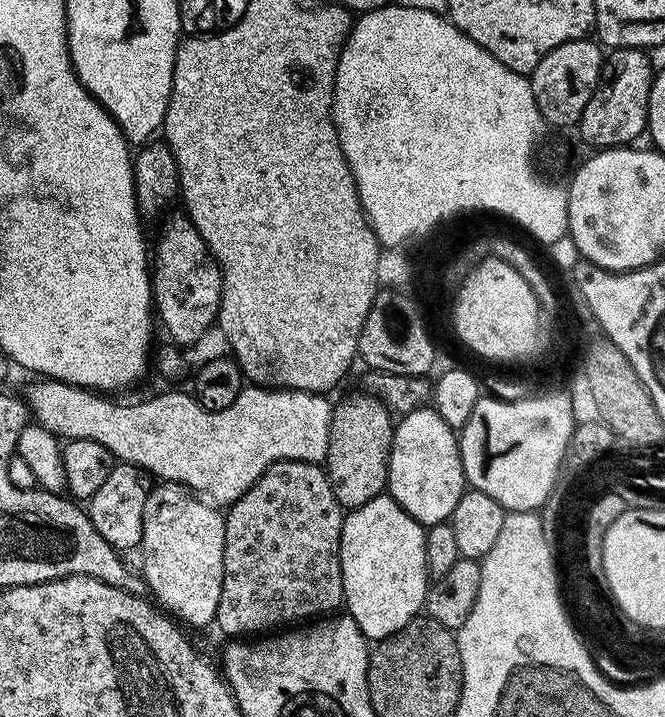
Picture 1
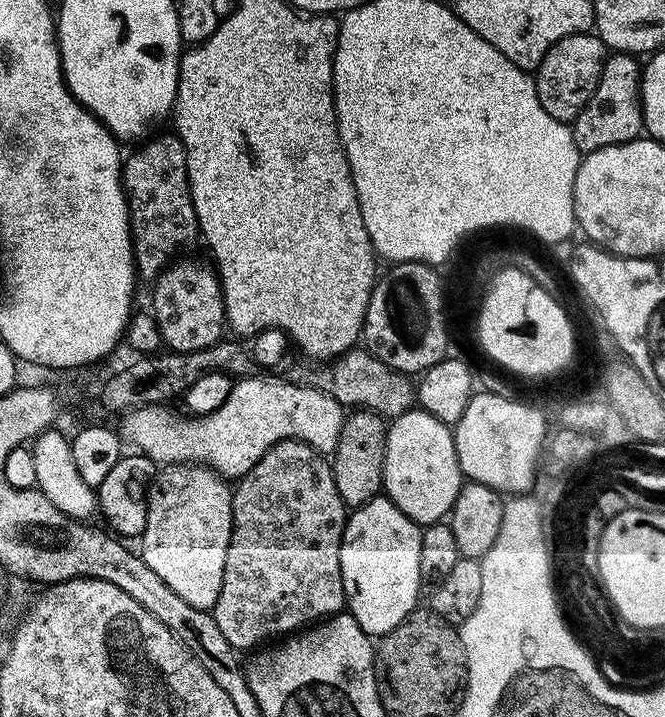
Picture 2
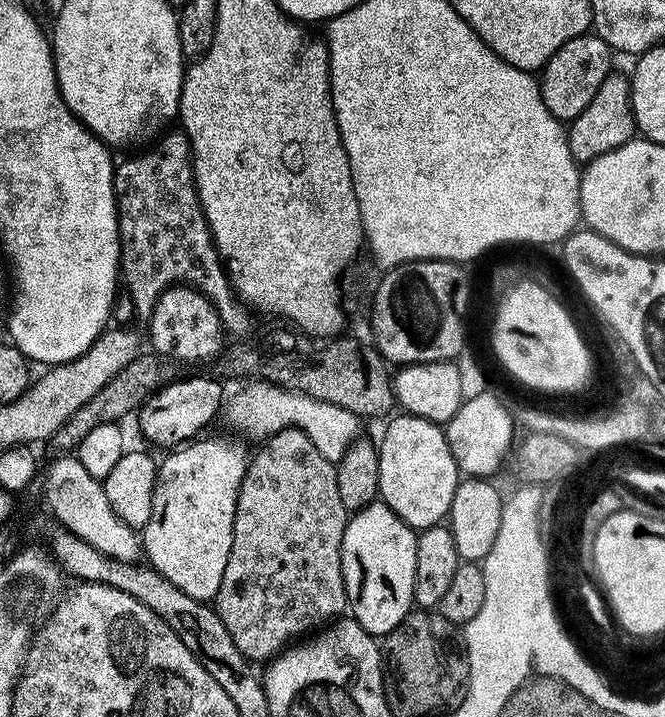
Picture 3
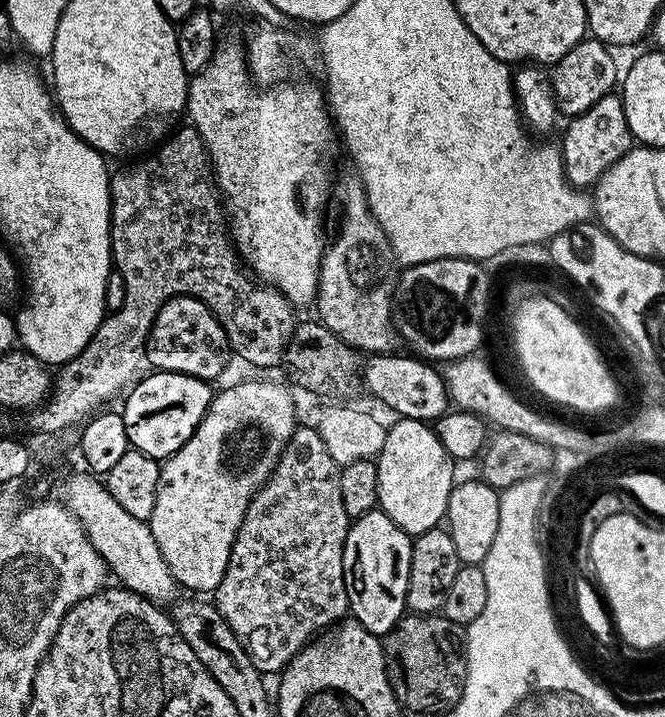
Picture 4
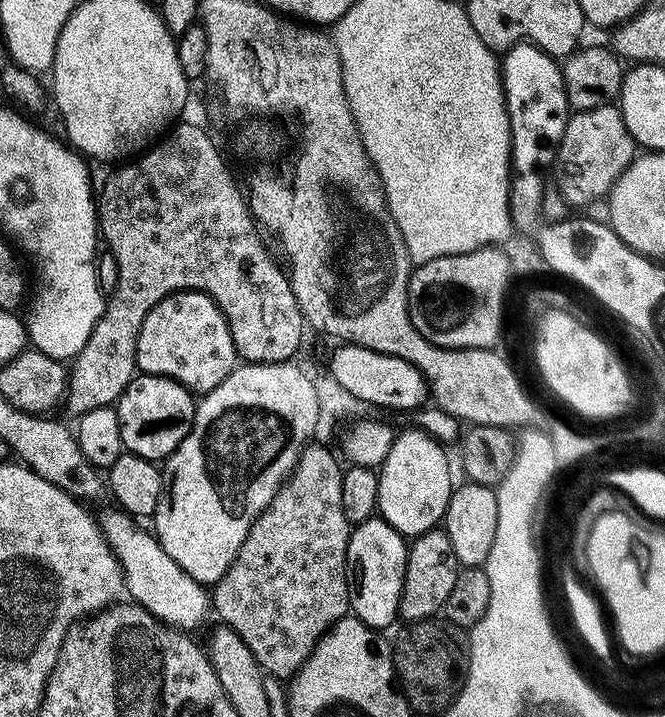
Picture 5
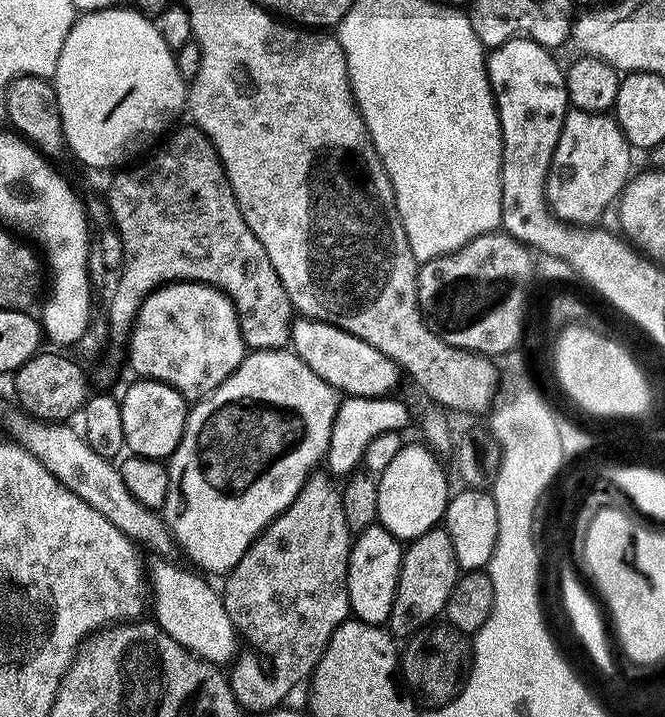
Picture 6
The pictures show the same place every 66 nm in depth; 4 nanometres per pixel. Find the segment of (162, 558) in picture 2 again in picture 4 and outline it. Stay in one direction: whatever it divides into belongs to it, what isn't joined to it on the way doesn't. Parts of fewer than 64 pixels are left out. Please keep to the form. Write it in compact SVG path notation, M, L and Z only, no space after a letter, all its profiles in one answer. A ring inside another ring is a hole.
M244 380L241 384L230 385L225 392L217 391L212 397L212 404L208 407L208 413L202 418L198 430L194 430L190 442L186 442L186 446L182 446L182 450L178 450L173 456L169 456L167 460L161 463L156 505L154 506L154 514L150 523L154 534L154 542L158 542L158 550L162 552L162 558L166 562L166 566L170 566L170 572L174 574L177 585L181 589L189 588L192 591L189 593L192 594L215 593L217 586L222 582L222 578L226 574L226 566L230 562L232 547L244 521L244 515L249 510L250 501L263 489L264 485L268 483L268 479L272 477L273 472L276 471L280 458L285 453L290 438L296 432L297 427L296 404L292 401L291 394L282 385L271 384L268 380Z

